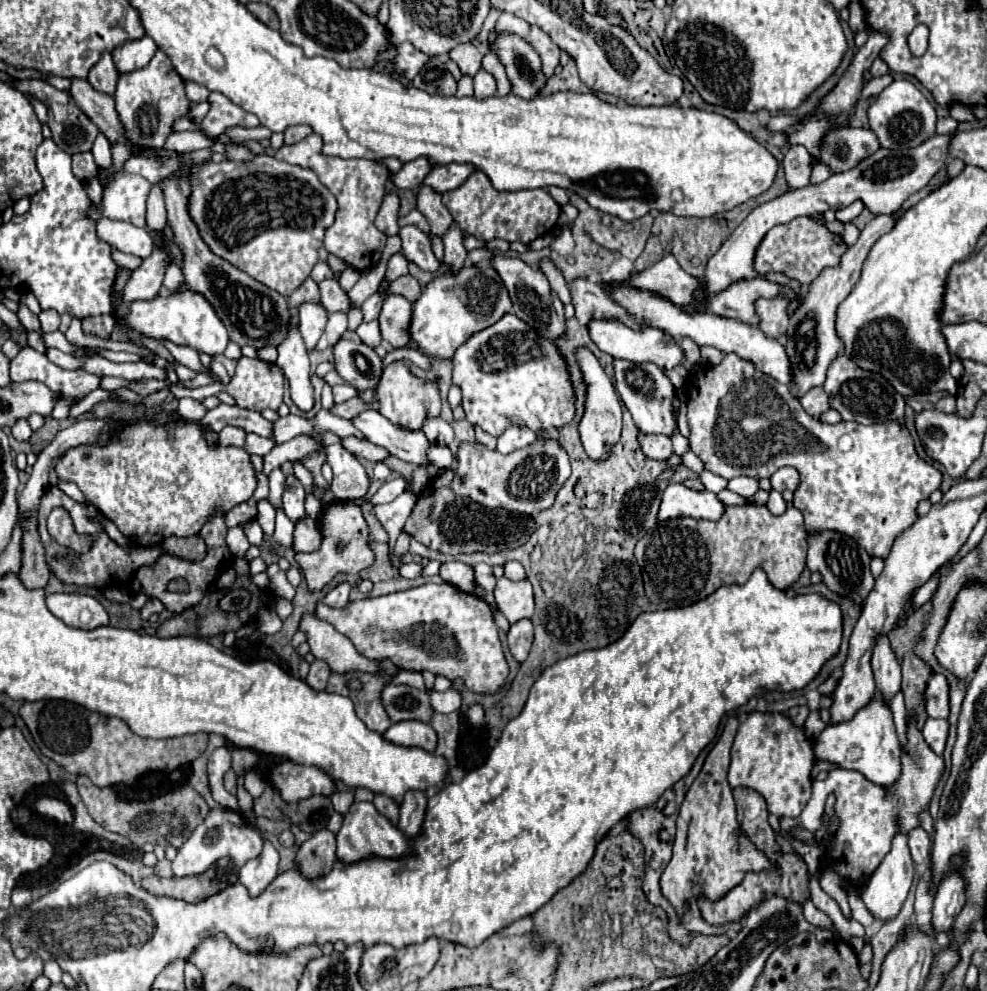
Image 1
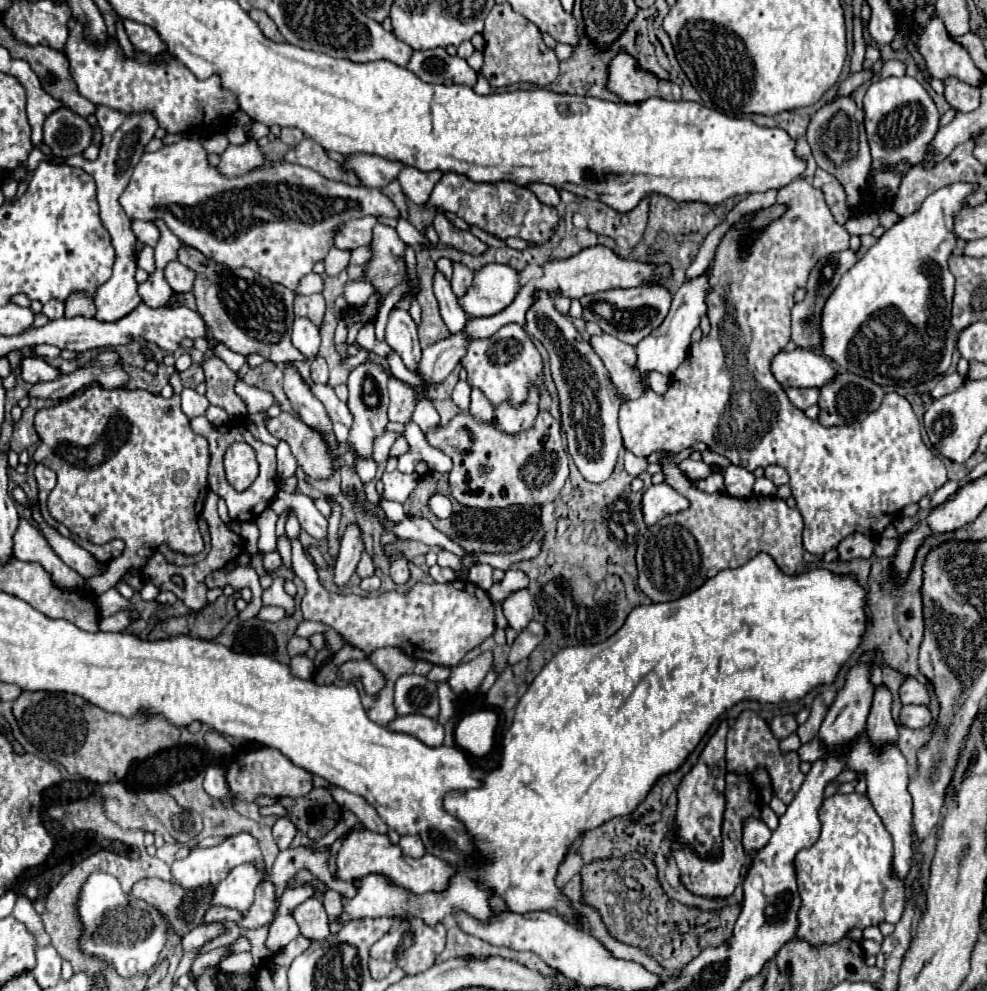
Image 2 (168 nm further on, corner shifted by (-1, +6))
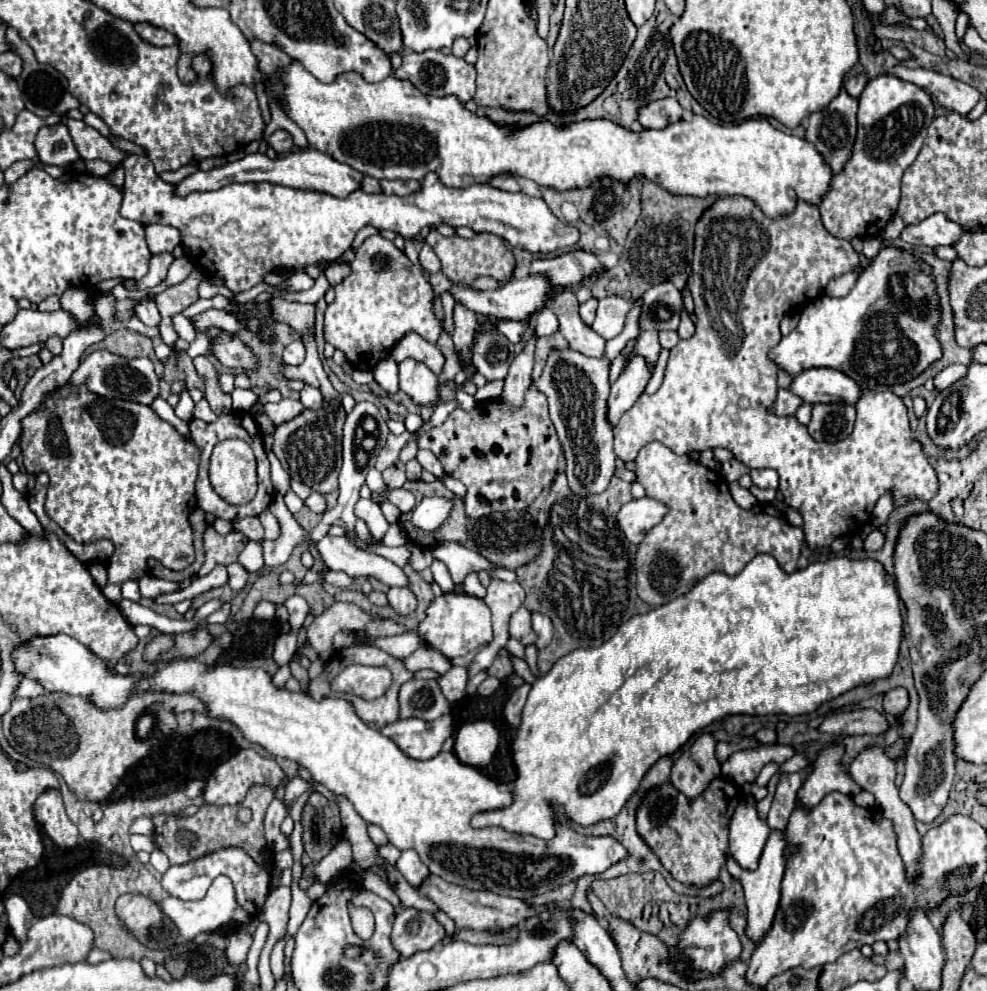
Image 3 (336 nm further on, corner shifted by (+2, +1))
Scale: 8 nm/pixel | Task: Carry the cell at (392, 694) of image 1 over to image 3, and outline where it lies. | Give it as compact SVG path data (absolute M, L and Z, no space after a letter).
M409 680L399 690L401 718L435 720L451 712L451 702L443 696L437 680Z

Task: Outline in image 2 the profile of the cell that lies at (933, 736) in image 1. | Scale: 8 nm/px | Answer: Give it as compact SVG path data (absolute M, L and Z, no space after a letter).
M904 705L900 711L900 721L912 729L924 729L932 723L932 713L926 705Z

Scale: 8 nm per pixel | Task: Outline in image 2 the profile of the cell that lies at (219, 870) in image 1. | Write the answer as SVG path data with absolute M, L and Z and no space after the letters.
M150 877L138 881L132 887L130 895L158 907L166 915L168 923L182 937L190 929L194 929L204 917L204 913L212 907L210 897L214 897L214 885L188 891L174 881L170 883L170 881Z

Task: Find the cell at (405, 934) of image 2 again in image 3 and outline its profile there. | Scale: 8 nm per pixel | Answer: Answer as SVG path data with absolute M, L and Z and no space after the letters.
M403 908L395 918L391 940L401 956L411 956L419 950L431 950L443 936L445 930L431 912Z

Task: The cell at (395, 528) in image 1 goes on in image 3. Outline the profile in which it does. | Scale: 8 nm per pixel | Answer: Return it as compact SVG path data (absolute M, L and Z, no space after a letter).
M393 524L389 528L389 532L385 534L385 538L383 538L385 546L401 546L405 542L407 542L407 536L405 536L405 532L403 532L403 528L399 524Z

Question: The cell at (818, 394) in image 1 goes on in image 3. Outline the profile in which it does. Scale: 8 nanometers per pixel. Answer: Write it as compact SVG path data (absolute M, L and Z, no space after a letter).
M779 390L777 400L775 400L771 412L773 414L779 414L779 416L791 416L791 414L797 412L797 408L801 406L801 402L803 400L797 394L793 394L789 390Z

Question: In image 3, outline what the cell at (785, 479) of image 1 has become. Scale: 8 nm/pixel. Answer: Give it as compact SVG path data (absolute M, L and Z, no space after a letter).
M749 470L749 476L755 486L759 488L775 488L779 484L779 476L775 470Z

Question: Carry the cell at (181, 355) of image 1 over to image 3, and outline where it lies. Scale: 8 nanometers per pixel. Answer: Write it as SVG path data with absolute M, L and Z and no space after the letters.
M284 398L277 403L267 403L265 406L265 414L271 418L275 426L289 421L300 414L304 410L304 406L300 400Z

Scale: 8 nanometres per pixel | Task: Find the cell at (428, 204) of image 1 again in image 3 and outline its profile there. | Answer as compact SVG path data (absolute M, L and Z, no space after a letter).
M429 232L429 236L425 238L425 242L435 250L435 254L441 260L441 272L455 284L463 284L463 286L473 286L473 282L479 276L489 276L493 280L497 280L499 286L503 286L503 282L509 282L513 278L513 270L515 270L515 256L511 254L511 250L503 244L503 240L495 234L475 234L473 238L445 238L439 232Z

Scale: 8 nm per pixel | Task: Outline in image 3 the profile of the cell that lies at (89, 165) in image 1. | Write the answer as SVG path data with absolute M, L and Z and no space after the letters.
M89 160L89 162L85 162L85 166L93 176L107 176L107 174L111 174L111 170L115 170L117 164L111 164L105 160Z

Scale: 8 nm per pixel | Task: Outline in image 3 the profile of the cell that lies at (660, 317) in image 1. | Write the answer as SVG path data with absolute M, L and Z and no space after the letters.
M811 368L797 374L789 388L803 402L809 404L831 404L831 402L851 402L855 404L861 396L861 388L847 374L827 368Z

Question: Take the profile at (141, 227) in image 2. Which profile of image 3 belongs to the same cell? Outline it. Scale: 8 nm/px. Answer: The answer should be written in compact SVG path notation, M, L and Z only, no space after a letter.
M147 224L145 226L147 234L147 246L153 254L161 252L173 252L177 244L181 244L181 234L173 226L163 226L163 224Z

